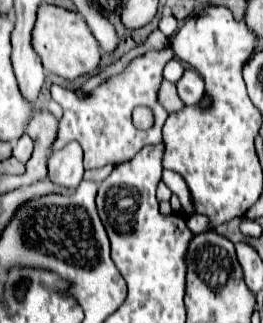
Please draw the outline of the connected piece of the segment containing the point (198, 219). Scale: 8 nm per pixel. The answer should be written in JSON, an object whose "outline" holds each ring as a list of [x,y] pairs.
{"outline":[[[192,214],[192,216],[188,216],[188,222],[190,222],[194,234],[204,232],[204,230],[208,230],[208,226],[210,226],[210,218],[204,216],[204,214]]]}

